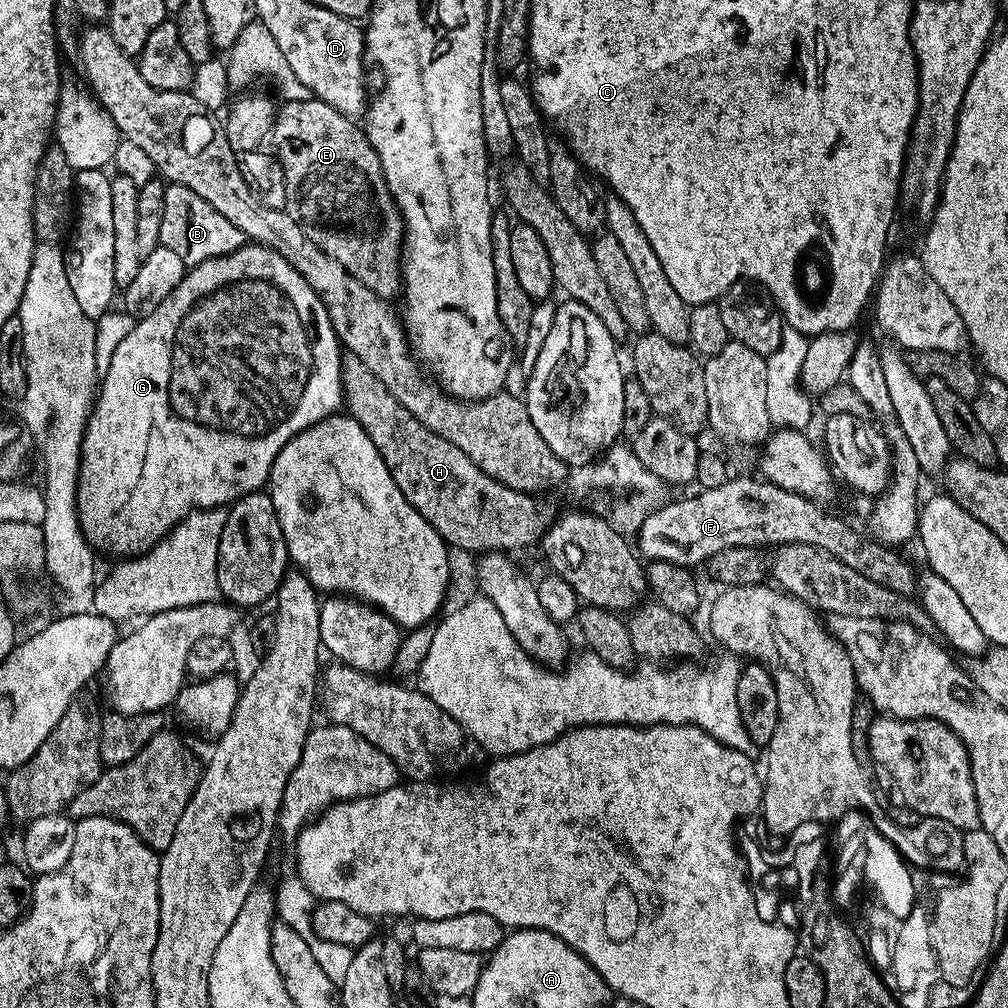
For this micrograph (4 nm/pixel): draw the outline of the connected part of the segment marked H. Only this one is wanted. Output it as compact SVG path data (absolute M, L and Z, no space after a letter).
M351 354L343 357L340 386L342 404L347 415L353 416L358 426L370 434L370 442L374 442L378 454L382 454L382 462L386 462L394 482L398 482L398 490L406 494L406 502L410 502L410 506L414 506L453 549L461 548L464 552L476 552L475 554L512 554L515 553L515 548L528 548L535 540L537 543L548 531L550 516L544 513L542 505L535 504L532 501L535 499L529 493L516 492L510 486L490 478L490 474L474 466L474 462L470 462L470 458L458 450L458 446L446 442L446 438L422 426L422 422L418 422L418 418L414 418L414 414L410 414L410 410L406 410L406 406L402 406L402 402L398 402L398 398L394 398L394 394L390 394L382 382L378 382L378 378L374 378L374 373L366 367L362 358Z

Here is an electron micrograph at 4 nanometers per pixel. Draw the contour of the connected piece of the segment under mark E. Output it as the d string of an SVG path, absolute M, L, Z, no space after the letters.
M315 98L302 101L284 100L271 121L270 140L276 143L274 156L280 165L280 169L284 171L284 193L288 199L292 217L304 227L306 238L310 238L310 242L314 242L314 246L318 246L323 252L330 254L330 258L334 258L334 262L342 262L342 266L346 266L346 270L350 270L350 274L354 274L354 278L358 278L358 282L362 282L362 286L374 290L374 294L378 294L381 298L399 297L402 292L404 219L400 209L396 206L396 199L393 198L386 186L386 178L382 174L382 162L378 162L378 154L374 150L374 146L370 146L363 127L353 117L342 114L337 108L321 100Z

